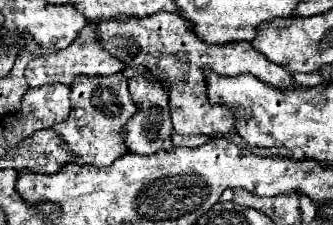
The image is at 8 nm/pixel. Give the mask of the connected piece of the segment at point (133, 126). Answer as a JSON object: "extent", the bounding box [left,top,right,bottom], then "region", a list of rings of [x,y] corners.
{"extent":[124,74,172,154],"region":[[[150,74],[150,78],[136,76],[128,80],[128,90],[138,106],[138,112],[128,120],[124,128],[128,150],[134,154],[154,154],[158,150],[170,150],[172,122],[170,122],[170,110],[168,110],[168,90],[164,88],[164,84],[154,74]]]}

